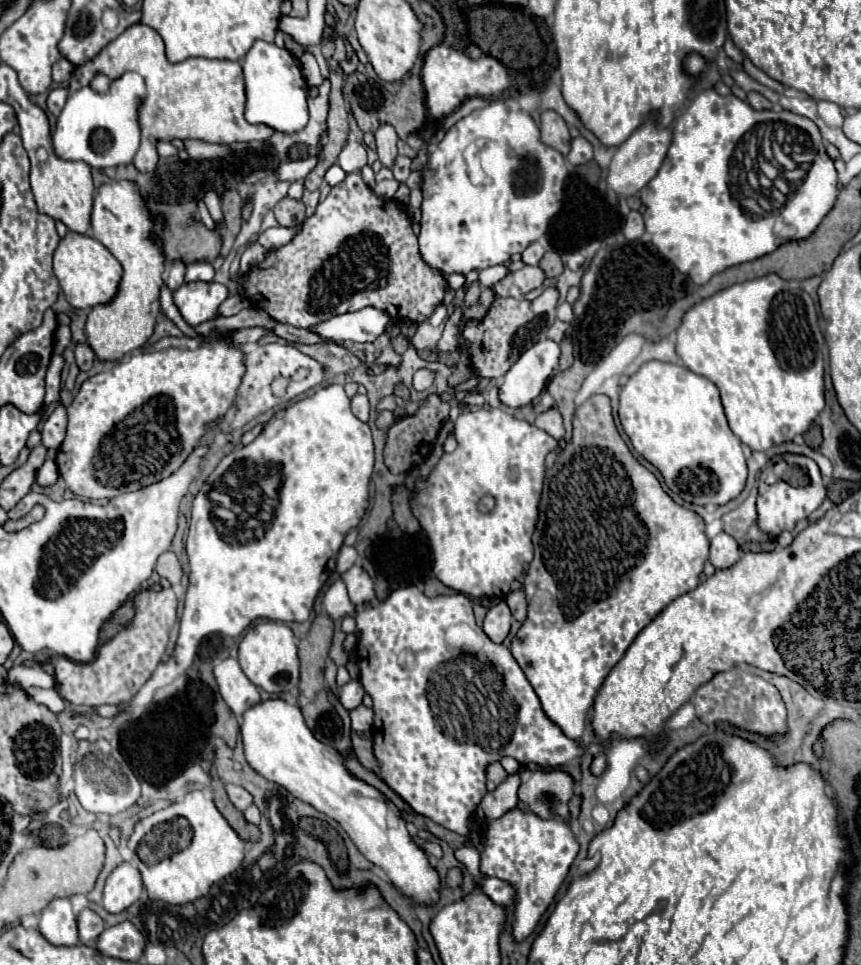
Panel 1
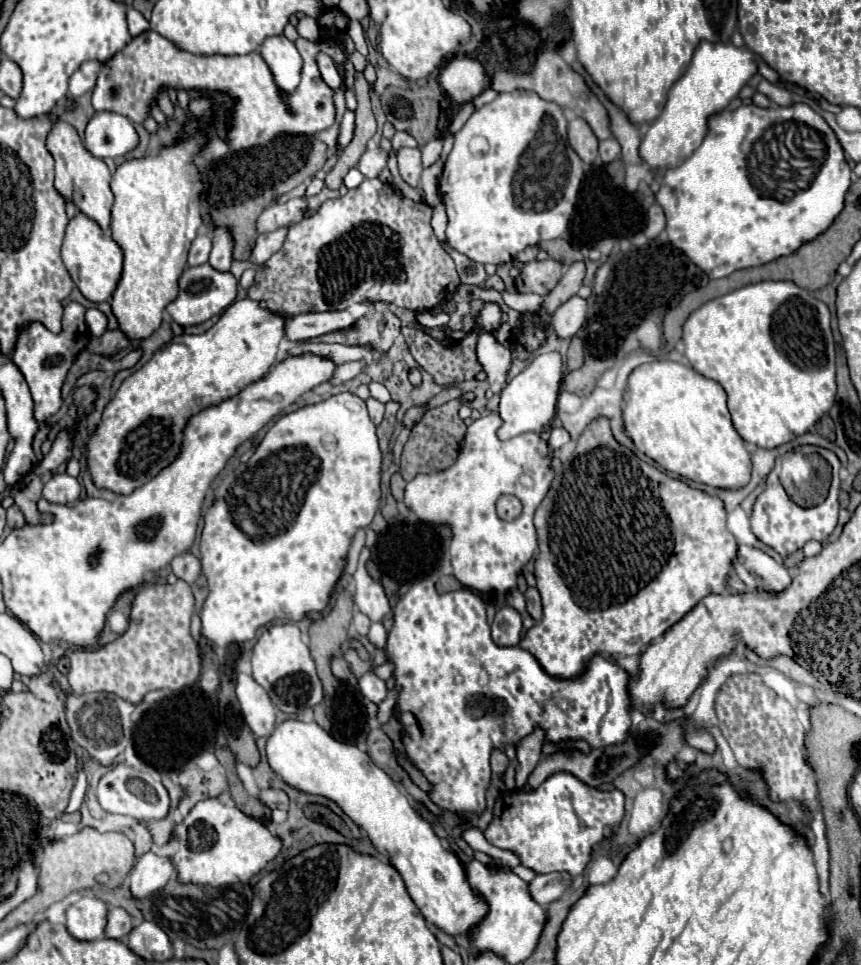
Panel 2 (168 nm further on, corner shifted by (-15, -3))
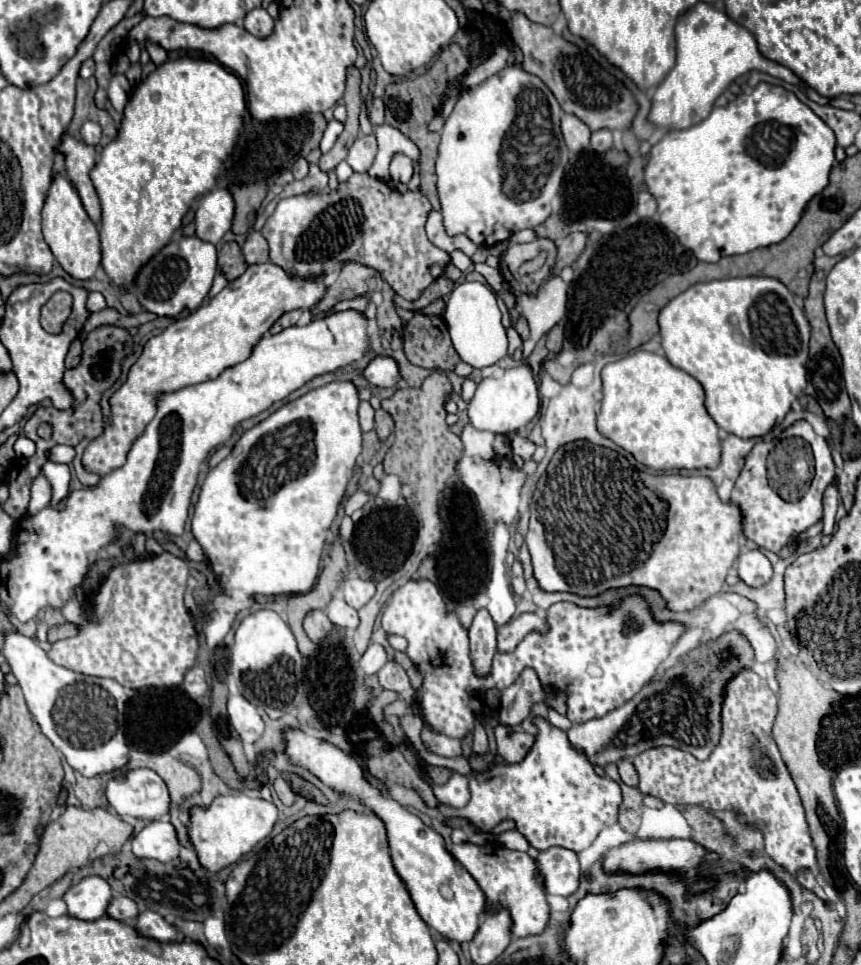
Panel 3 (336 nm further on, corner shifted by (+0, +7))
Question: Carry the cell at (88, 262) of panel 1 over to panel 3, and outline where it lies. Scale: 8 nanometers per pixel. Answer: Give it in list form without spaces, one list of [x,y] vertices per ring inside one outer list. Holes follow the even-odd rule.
[[[65,173],[53,175],[41,217],[43,217],[43,237],[51,247],[55,259],[61,263],[61,267],[75,279],[91,279],[101,263],[99,231],[85,213],[81,197]]]

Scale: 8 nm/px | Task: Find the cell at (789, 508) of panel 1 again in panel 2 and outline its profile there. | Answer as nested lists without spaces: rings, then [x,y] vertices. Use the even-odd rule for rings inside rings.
[[[802,445],[799,446],[798,451],[802,454],[808,455],[811,452],[817,451],[830,463],[832,467],[832,481],[830,485],[830,493],[826,497],[824,503],[816,505],[816,507],[800,507],[796,505],[784,491],[784,487],[780,485],[776,473],[772,471],[768,475],[768,481],[766,481],[766,489],[764,493],[756,499],[754,503],[754,511],[752,511],[752,517],[750,517],[750,525],[752,525],[752,531],[754,535],[766,543],[768,547],[772,547],[774,551],[778,551],[782,557],[798,551],[804,547],[806,541],[824,541],[836,527],[838,523],[838,491],[840,491],[840,479],[838,479],[838,471],[840,471],[840,461],[838,457],[830,450],[816,447],[813,445]]]

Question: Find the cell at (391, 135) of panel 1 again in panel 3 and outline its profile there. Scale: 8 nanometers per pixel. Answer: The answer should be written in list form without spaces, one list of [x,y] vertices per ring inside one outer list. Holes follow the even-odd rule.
[[[395,155],[391,161],[391,179],[399,183],[409,183],[413,177],[413,161],[407,155]]]

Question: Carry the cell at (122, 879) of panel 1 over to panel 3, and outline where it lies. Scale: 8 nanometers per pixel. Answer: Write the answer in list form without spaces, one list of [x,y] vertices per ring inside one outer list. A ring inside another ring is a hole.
[[[153,821],[131,839],[133,853],[137,857],[149,857],[159,861],[173,861],[179,855],[177,831],[171,821]]]

